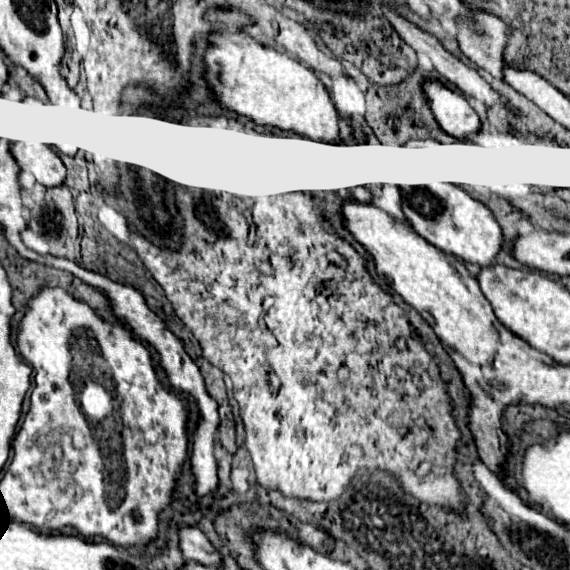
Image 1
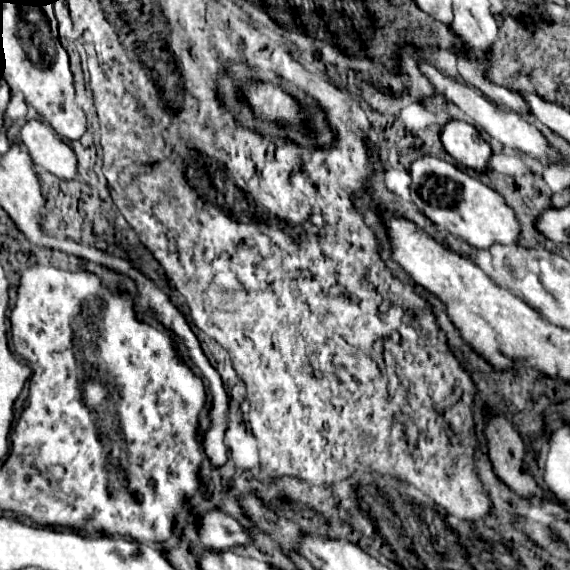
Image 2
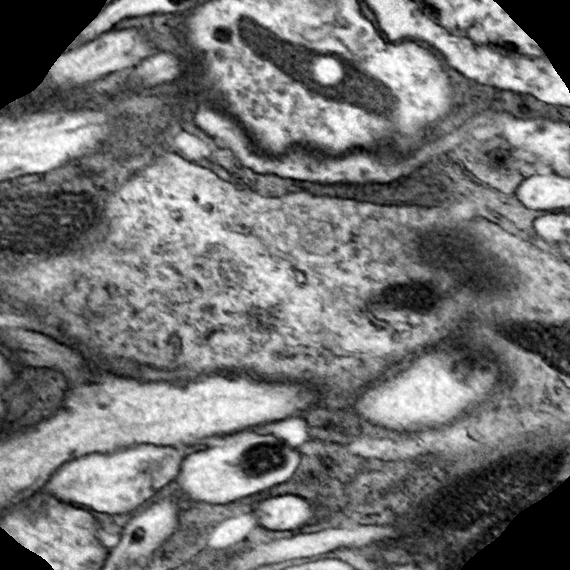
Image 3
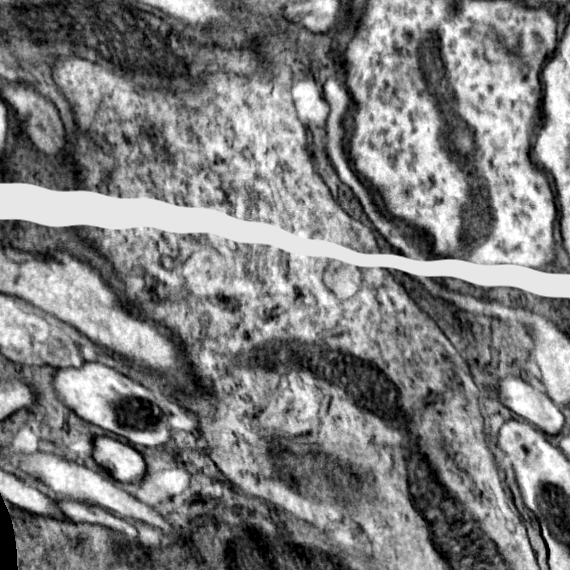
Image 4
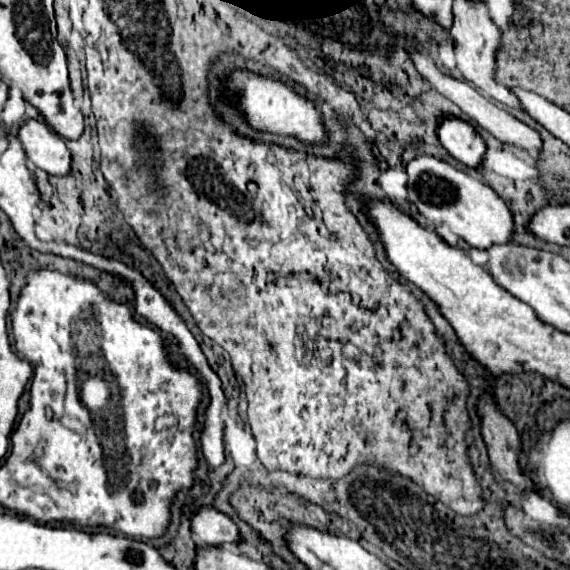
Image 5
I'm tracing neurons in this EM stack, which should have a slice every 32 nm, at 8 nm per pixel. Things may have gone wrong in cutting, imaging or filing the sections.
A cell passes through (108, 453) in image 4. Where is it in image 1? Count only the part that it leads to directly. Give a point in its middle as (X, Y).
(451, 110)

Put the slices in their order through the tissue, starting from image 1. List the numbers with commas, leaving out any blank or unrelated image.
1, 3, 5, 2, 4

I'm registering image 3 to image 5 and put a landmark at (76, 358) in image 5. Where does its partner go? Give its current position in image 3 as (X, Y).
(367, 79)

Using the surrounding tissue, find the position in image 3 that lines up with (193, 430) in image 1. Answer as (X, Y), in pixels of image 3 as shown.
(252, 136)

